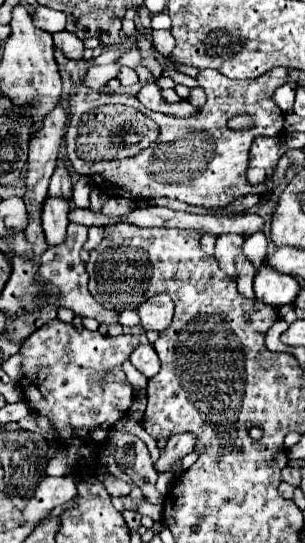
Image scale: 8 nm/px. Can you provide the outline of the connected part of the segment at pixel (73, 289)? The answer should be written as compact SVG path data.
M68 224L68 236L60 246L50 246L42 258L40 258L40 268L36 274L36 280L40 284L50 284L60 290L58 296L58 308L70 308L76 316L80 318L94 318L100 324L116 324L118 322L118 312L106 310L102 304L94 300L94 296L88 290L88 270L86 264L80 260L80 251L88 238L88 227L82 224Z

